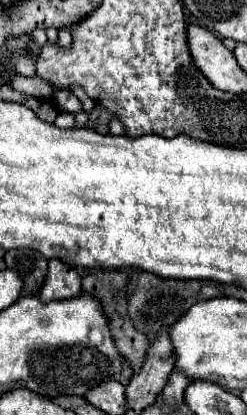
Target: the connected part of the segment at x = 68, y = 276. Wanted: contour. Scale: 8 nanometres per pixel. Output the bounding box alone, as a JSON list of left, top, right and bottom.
[38,259,82,303]

